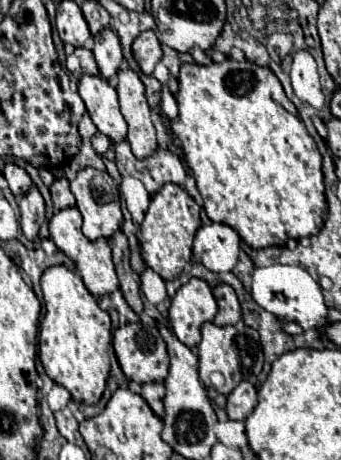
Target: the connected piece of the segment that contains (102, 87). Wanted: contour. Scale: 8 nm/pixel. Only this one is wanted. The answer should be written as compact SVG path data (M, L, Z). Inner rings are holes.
M85 73L85 77L79 79L79 95L99 133L109 135L113 143L127 137L127 125L119 109L117 91L107 79Z

